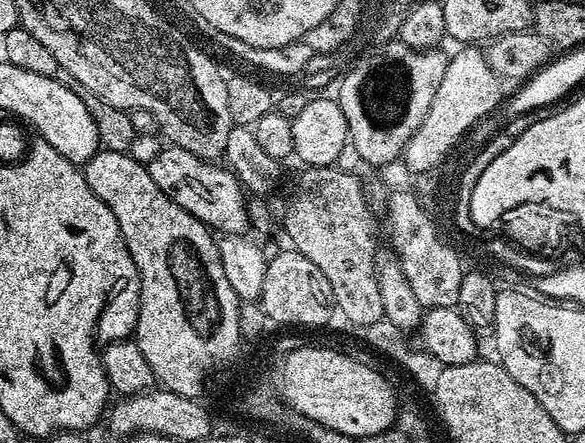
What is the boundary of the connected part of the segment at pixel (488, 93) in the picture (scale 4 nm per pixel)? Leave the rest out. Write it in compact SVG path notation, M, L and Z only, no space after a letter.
M463 47L456 57L452 56L445 67L445 75L441 75L441 83L437 86L437 95L433 95L433 107L429 107L429 115L417 127L413 139L403 149L402 164L408 170L423 169L430 171L446 151L447 145L455 138L455 133L467 129L480 114L493 111L495 100L501 88L501 82L487 62L487 54L479 47Z

